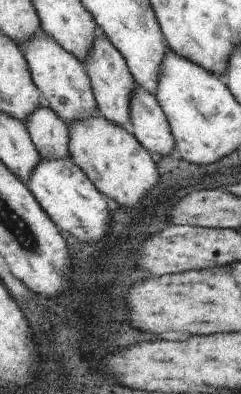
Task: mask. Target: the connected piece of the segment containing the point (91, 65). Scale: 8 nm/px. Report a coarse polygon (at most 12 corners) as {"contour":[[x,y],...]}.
{"contour":[[99,31],[84,61],[99,113],[131,128],[137,85]]}

